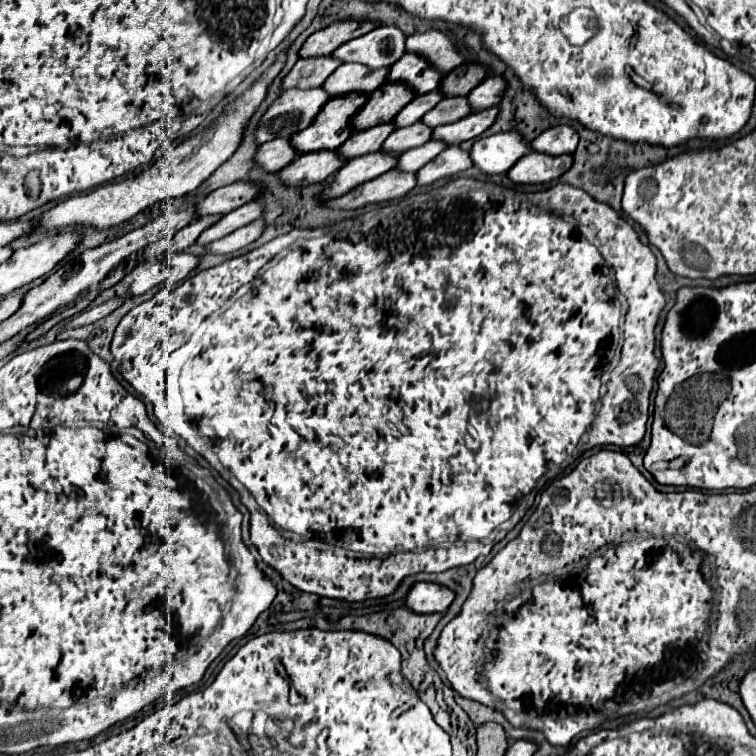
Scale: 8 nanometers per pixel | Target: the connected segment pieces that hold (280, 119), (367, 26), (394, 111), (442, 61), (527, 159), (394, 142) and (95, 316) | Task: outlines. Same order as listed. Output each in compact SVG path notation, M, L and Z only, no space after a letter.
M324 87L284 91L260 119L260 127L256 131L258 143L262 145L276 137L294 135L306 129L328 99L330 95L324 91Z
M342 19L336 21L316 33L312 33L302 49L300 49L300 57L314 57L314 55L332 55L342 43L360 37L372 29L376 29L378 25L374 21L356 21L356 19Z
M384 83L374 93L370 93L368 103L354 117L352 127L368 129L382 121L386 123L386 121L394 119L414 97L416 97L414 91L410 87L406 87L406 83Z
M440 31L410 35L406 39L406 51L424 55L442 73L448 73L464 63L464 53L460 51L460 47L456 47L456 43Z
M530 151L524 155L510 171L508 177L514 183L528 183L528 185L540 185L548 183L552 179L558 179L572 167L572 155L544 155L538 151Z
M416 121L408 127L400 127L394 131L394 135L390 135L390 139L386 139L386 143L382 145L384 151L398 151L404 153L410 147L418 147L422 143L426 143L426 139L432 137L432 127L428 127L424 121Z
M114 297L114 299L110 299L110 301L106 301L106 303L98 305L98 307L86 309L86 311L78 313L78 315L68 323L68 327L82 327L82 325L90 325L90 323L94 323L94 321L98 321L98 319L110 315L110 313L112 313L114 309L118 309L122 303L124 303L124 297Z

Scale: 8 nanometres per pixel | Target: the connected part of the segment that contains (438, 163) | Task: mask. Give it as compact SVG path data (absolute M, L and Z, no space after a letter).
M448 145L446 151L442 151L434 161L426 163L416 175L418 175L418 185L430 185L434 181L446 179L450 175L456 175L468 167L472 167L470 151L460 149L460 145Z

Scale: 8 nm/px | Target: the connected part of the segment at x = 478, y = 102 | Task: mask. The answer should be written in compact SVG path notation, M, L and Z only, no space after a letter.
M492 75L486 77L474 91L470 91L468 101L472 111L480 111L484 107L492 107L498 105L502 101L502 95L506 91L506 79L502 75Z

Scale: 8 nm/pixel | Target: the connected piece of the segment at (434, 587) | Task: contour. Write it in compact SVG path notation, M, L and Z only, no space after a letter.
M416 583L406 597L406 607L416 613L444 613L454 599L456 593L444 585Z

